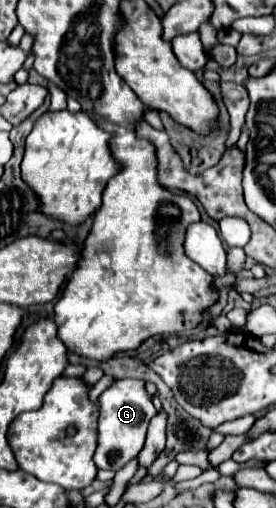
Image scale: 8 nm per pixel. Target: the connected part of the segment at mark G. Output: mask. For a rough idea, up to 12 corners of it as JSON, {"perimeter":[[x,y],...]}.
{"perimeter":[[144,379],[98,397],[96,467],[132,461],[156,409]]}

